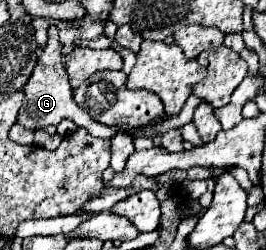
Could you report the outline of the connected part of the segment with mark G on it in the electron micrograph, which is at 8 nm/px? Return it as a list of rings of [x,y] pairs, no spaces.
[[[50,27],[48,29],[48,43],[44,47],[44,53],[40,55],[32,77],[30,77],[30,81],[24,87],[26,99],[24,99],[24,105],[20,109],[18,123],[28,127],[28,129],[44,129],[48,125],[58,125],[62,119],[72,119],[78,127],[90,131],[94,137],[112,137],[112,135],[116,135],[114,127],[100,125],[84,109],[80,109],[74,103],[72,89],[70,89],[70,83],[68,83],[68,77],[66,77],[66,69],[62,65],[62,57],[64,57],[64,53],[62,53],[62,45],[58,41],[58,29]]]

